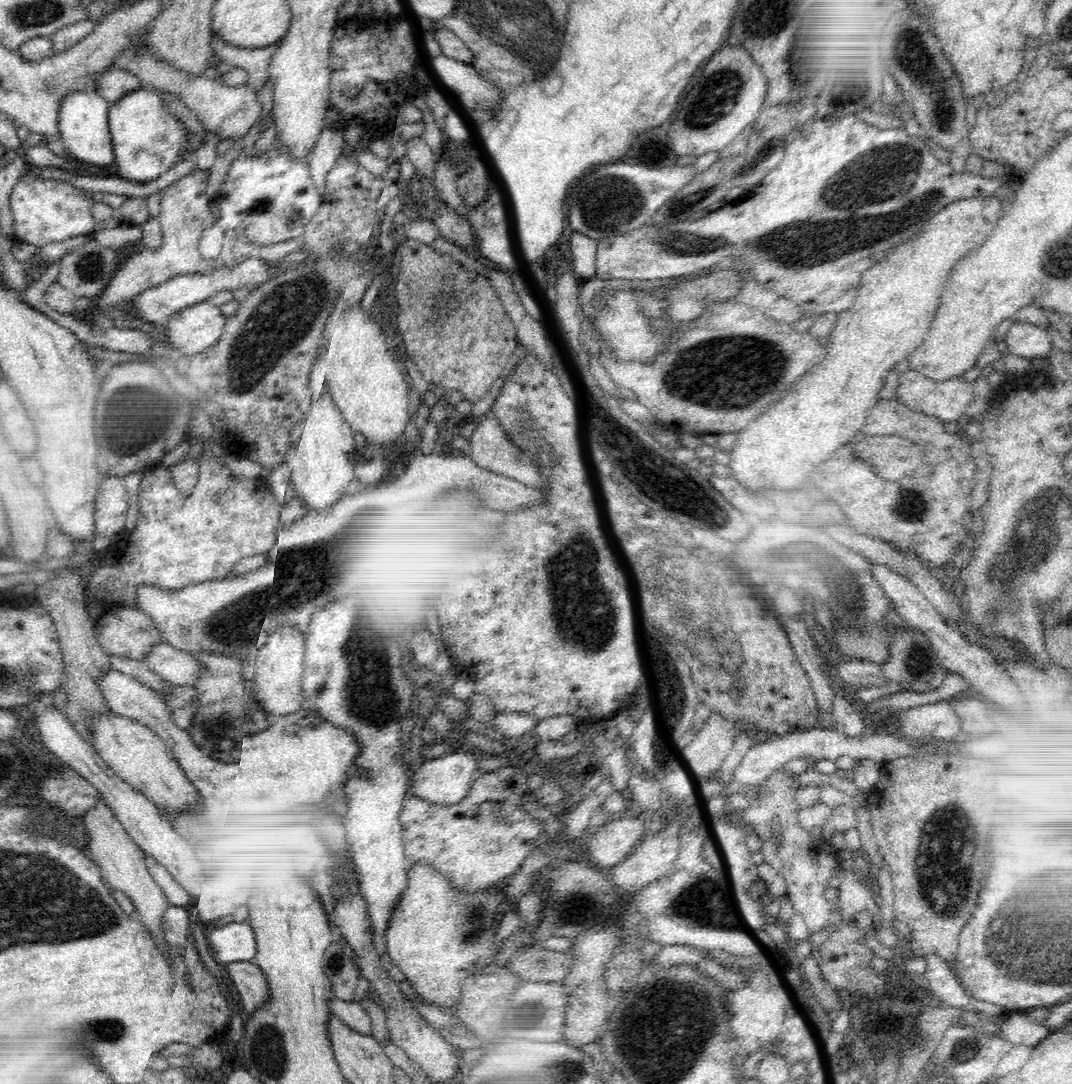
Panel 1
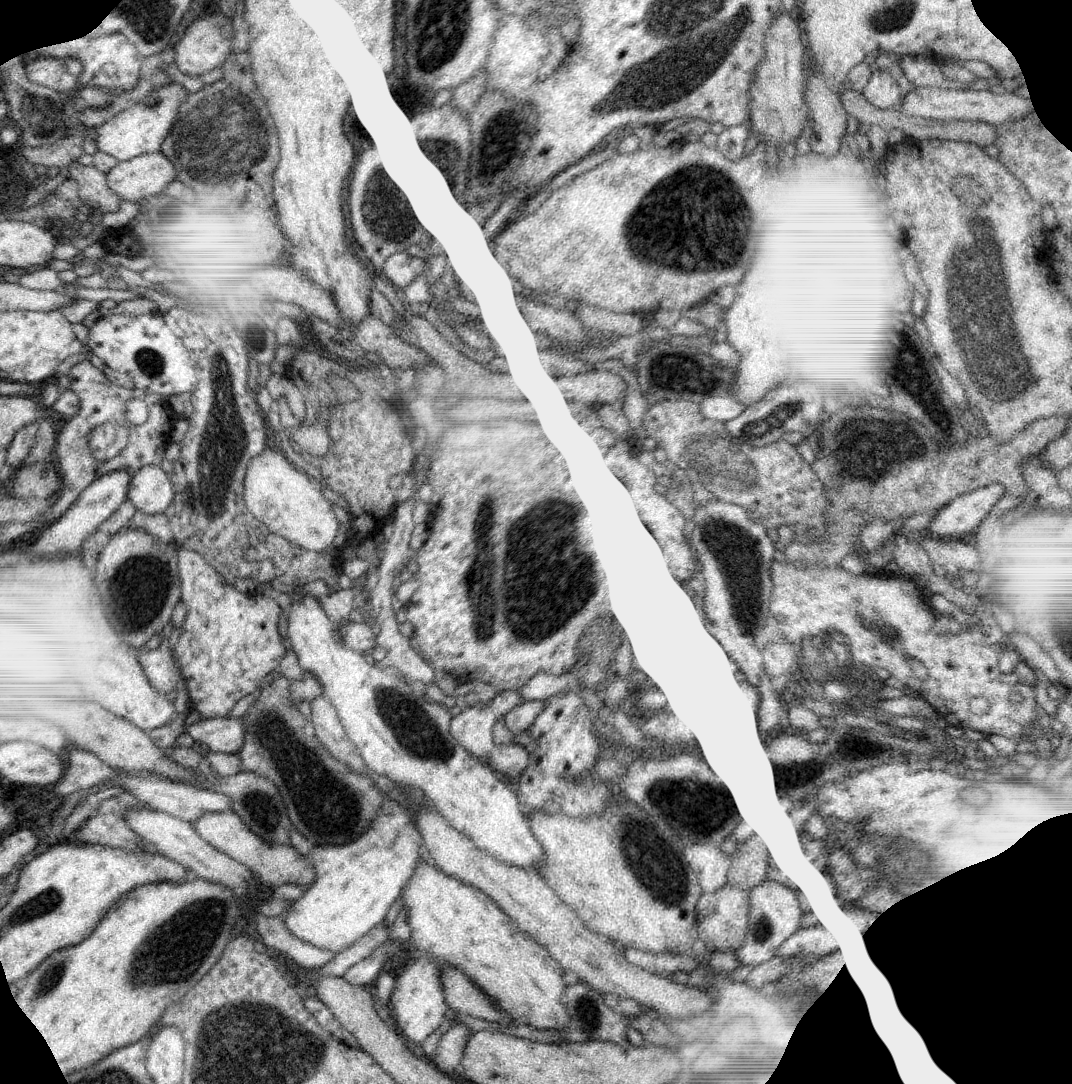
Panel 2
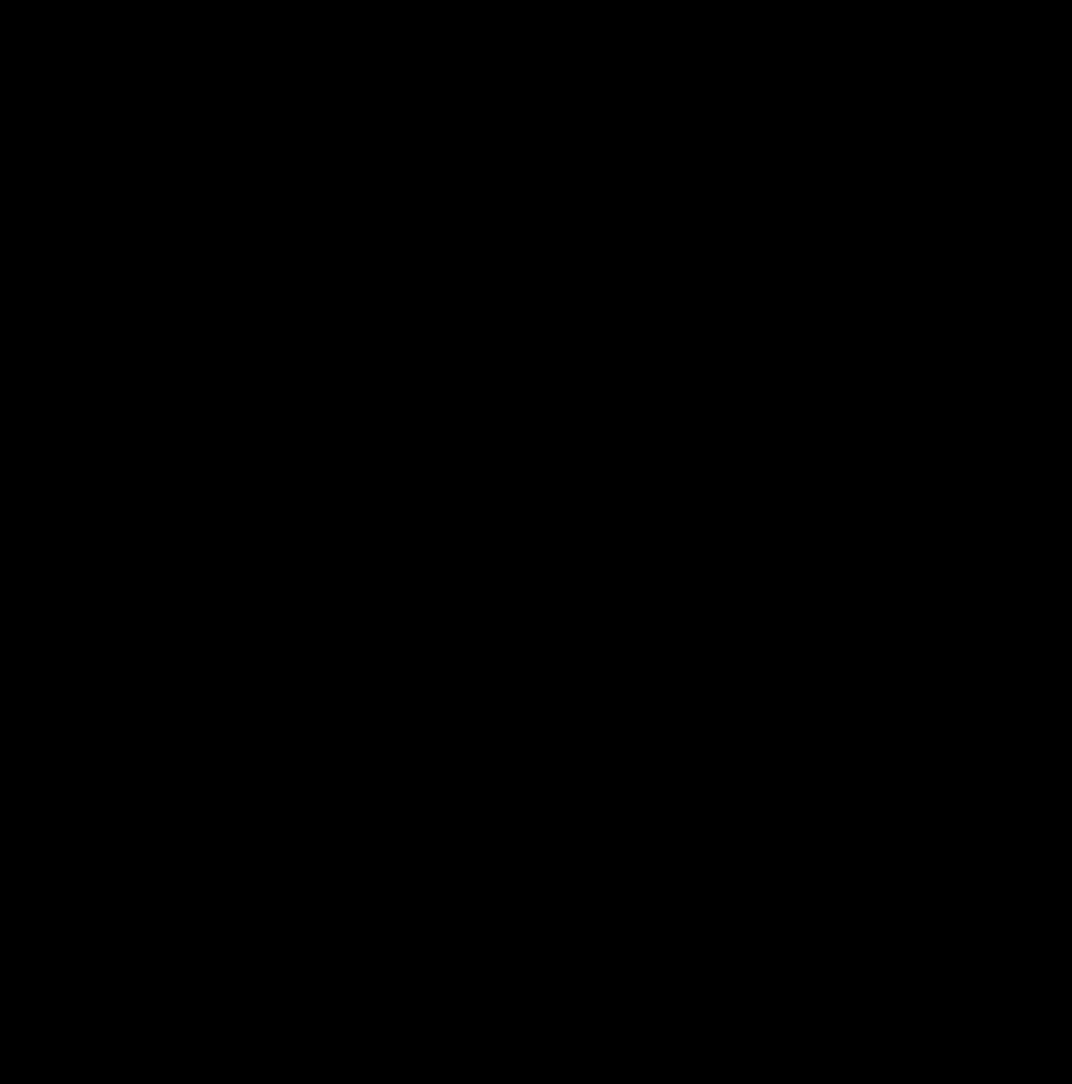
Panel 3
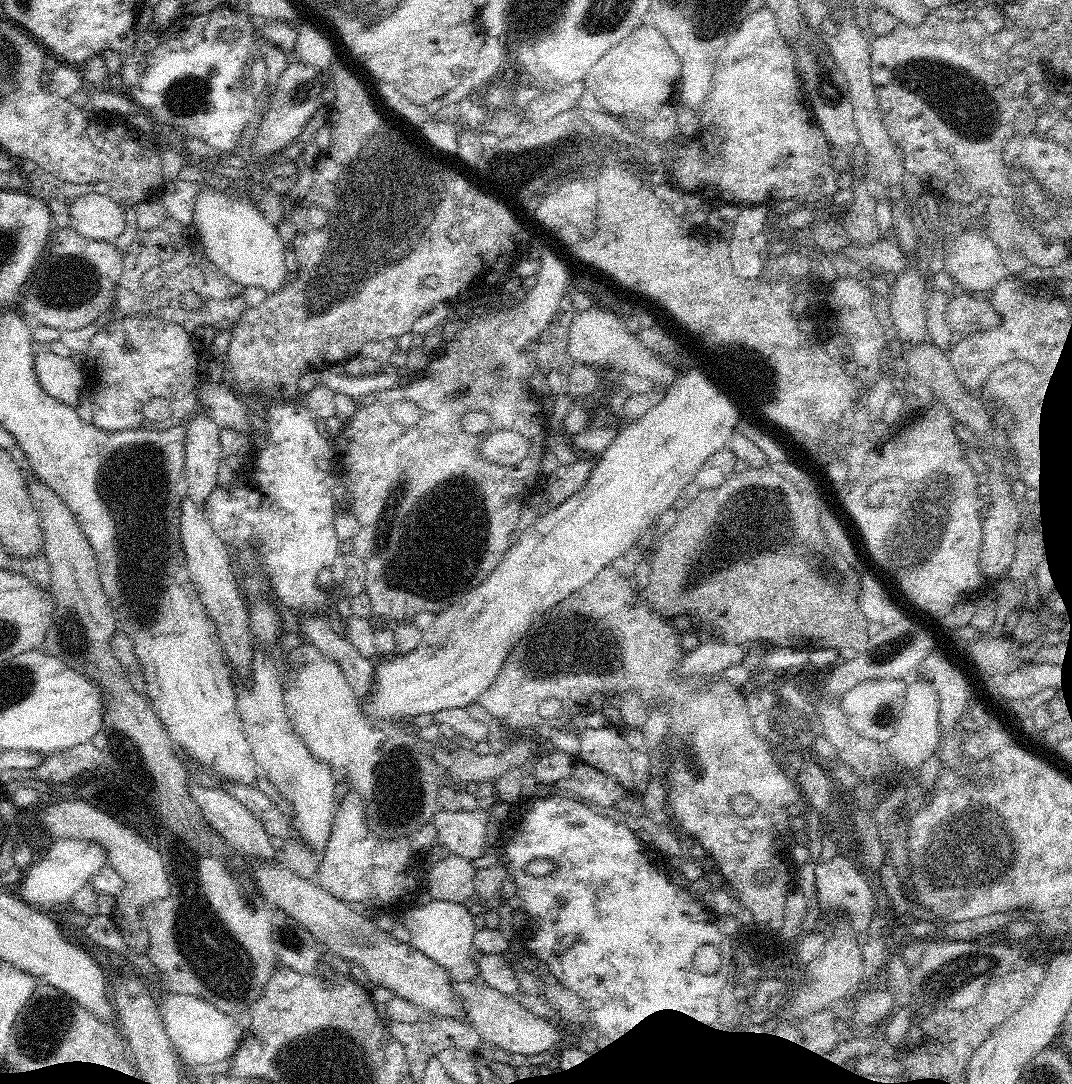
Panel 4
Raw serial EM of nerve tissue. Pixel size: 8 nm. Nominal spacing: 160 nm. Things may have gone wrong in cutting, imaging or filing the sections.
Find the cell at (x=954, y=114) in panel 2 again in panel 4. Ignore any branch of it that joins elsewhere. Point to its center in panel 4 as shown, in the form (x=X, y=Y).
(x=965, y=315)

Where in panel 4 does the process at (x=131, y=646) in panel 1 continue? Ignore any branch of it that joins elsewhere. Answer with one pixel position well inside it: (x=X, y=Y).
(x=166, y=363)

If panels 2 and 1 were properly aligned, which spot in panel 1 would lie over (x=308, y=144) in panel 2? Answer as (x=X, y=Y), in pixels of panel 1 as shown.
(x=578, y=110)

